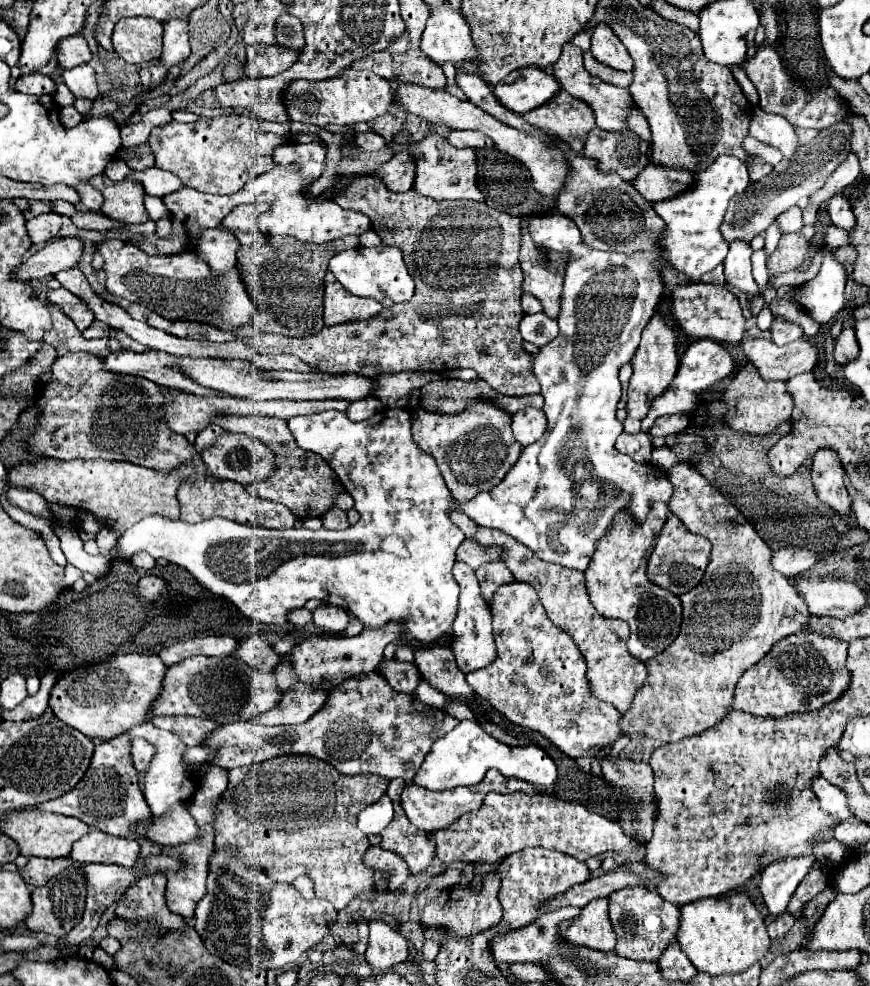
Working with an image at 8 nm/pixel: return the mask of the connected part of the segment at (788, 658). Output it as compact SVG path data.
M795 632L777 642L763 660L747 668L735 688L733 710L755 716L785 716L791 712L809 712L833 702L849 684L845 672L847 642L833 636L815 636L815 632Z

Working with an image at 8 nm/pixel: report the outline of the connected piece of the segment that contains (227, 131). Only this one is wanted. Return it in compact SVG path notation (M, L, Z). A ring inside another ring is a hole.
M241 114L201 118L193 124L181 124L173 120L167 126L155 128L151 132L149 146L155 156L155 166L173 172L185 186L209 194L233 194L241 190L251 178L271 170L273 148L287 142L287 136L289 122L269 124Z

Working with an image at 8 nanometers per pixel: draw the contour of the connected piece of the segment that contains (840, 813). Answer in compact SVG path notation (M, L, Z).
M815 776L811 782L811 790L815 792L821 808L829 812L835 820L843 822L851 818L851 812L847 808L847 796L843 796L841 788L833 788L833 784L827 784L823 776Z

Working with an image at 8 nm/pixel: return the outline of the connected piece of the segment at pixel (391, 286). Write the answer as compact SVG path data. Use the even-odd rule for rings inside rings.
M383 244L377 248L357 246L353 250L339 252L337 256L331 258L329 270L343 284L343 288L347 288L351 294L363 296L363 298L375 298L379 302L385 298L391 298L393 302L407 302L411 300L413 290L415 290L413 278L409 276L405 262L403 262L403 254L395 246L383 246Z

